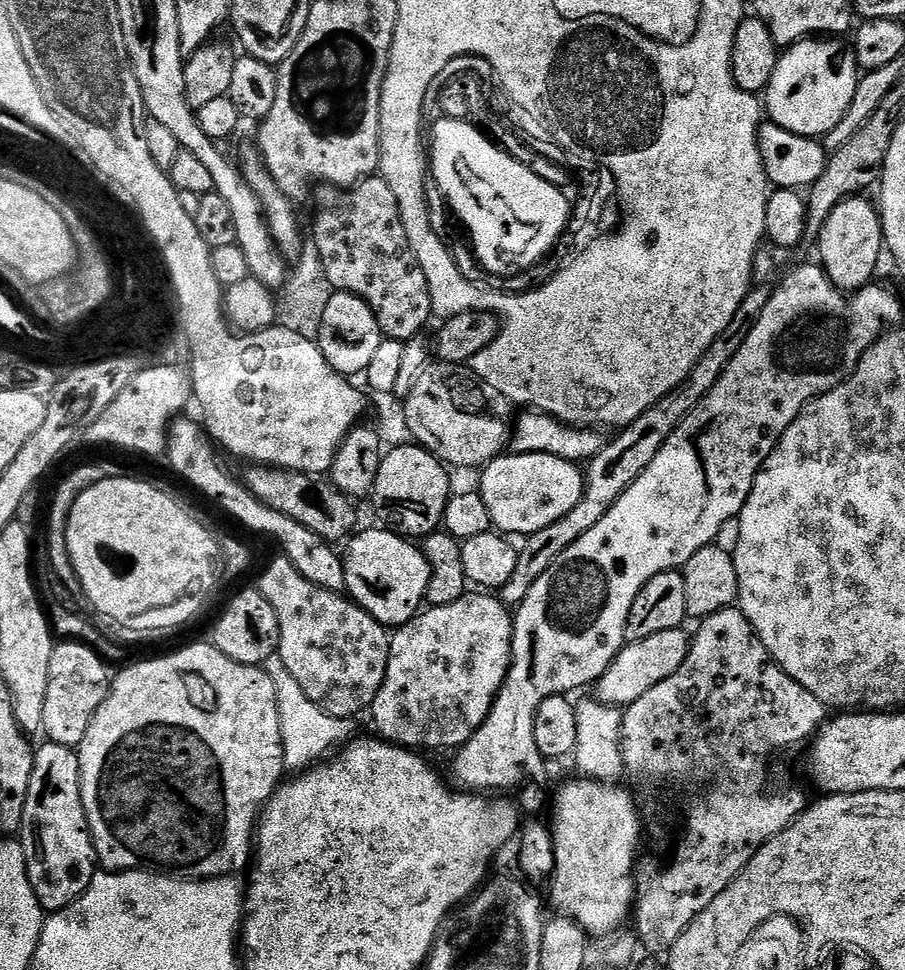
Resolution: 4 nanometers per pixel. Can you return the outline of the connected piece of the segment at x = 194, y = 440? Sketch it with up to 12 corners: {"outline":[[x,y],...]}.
{"outline":[[199,419],[168,428],[166,460],[314,586],[343,593],[344,557],[220,465]]}

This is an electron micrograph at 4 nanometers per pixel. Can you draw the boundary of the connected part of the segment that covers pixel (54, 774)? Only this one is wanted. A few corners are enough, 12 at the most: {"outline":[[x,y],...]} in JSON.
{"outline":[[35,749],[19,835],[45,913],[96,877],[80,757]]}

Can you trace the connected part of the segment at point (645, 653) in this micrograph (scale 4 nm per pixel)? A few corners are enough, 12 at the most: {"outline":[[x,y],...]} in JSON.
{"outline":[[683,627],[625,643],[594,685],[627,706],[686,662]]}

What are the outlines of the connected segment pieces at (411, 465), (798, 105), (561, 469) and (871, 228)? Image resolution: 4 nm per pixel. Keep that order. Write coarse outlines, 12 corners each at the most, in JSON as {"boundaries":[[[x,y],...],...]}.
{"boundaries":[[[415,442],[383,453],[370,501],[405,538],[443,525],[449,469]],[[836,38],[777,59],[771,123],[822,138],[858,99],[862,69]],[[501,454],[478,491],[493,529],[530,537],[566,518],[585,473],[550,454]],[[863,195],[820,232],[819,263],[849,294],[873,283],[884,227]]]}

